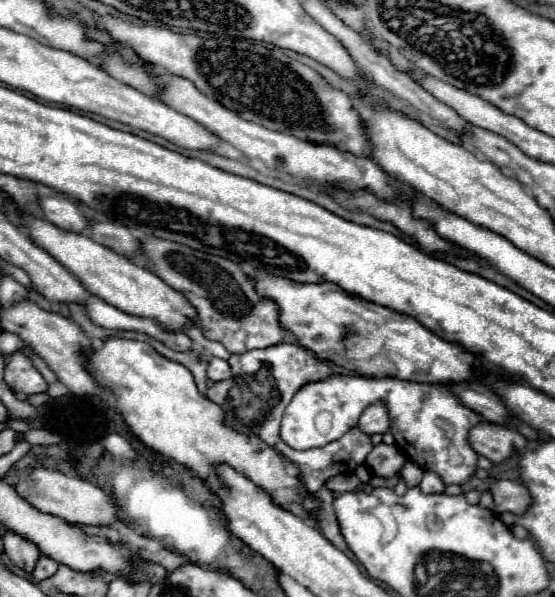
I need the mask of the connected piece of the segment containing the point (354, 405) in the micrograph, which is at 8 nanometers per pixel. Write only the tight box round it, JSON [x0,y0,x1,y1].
[282,374,482,484]

